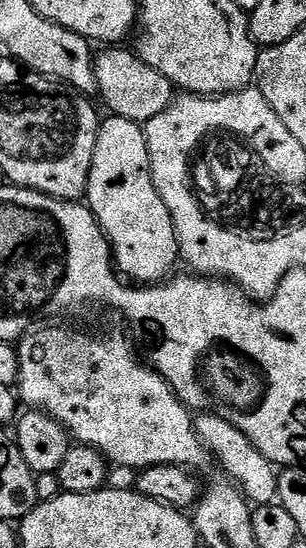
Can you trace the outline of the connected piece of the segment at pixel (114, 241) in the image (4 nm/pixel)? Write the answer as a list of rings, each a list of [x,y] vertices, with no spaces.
[[[113,115],[107,118],[107,121],[105,118],[98,126],[96,151],[92,155],[92,171],[88,175],[84,201],[94,212],[94,218],[98,220],[98,225],[110,244],[117,272],[127,282],[137,283],[142,287],[157,285],[175,272],[174,264],[179,264],[180,261],[176,231],[172,227],[172,215],[168,215],[168,207],[164,207],[164,199],[160,199],[150,174],[145,128],[132,119]]]

